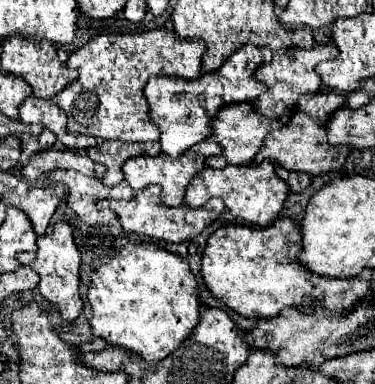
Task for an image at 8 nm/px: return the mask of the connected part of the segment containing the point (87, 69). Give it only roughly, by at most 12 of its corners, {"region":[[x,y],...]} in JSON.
{"region":[[98,35],[56,97],[68,131],[158,141],[152,75],[198,79],[204,43]]}

